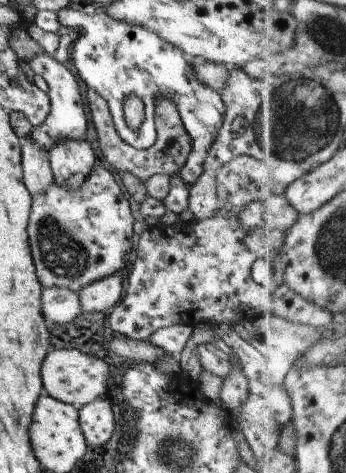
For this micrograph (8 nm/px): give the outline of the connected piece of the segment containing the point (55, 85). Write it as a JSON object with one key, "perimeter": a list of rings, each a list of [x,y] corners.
{"perimeter":[[[42,51],[37,54],[29,63],[31,71],[41,77],[47,83],[47,95],[50,101],[50,108],[45,119],[36,126],[32,126],[28,137],[42,152],[47,152],[57,142],[67,142],[68,140],[85,140],[85,131],[87,131],[87,121],[85,120],[85,111],[81,102],[81,93],[79,85],[75,82],[73,75],[66,66],[63,66],[53,60],[53,56]]]}

